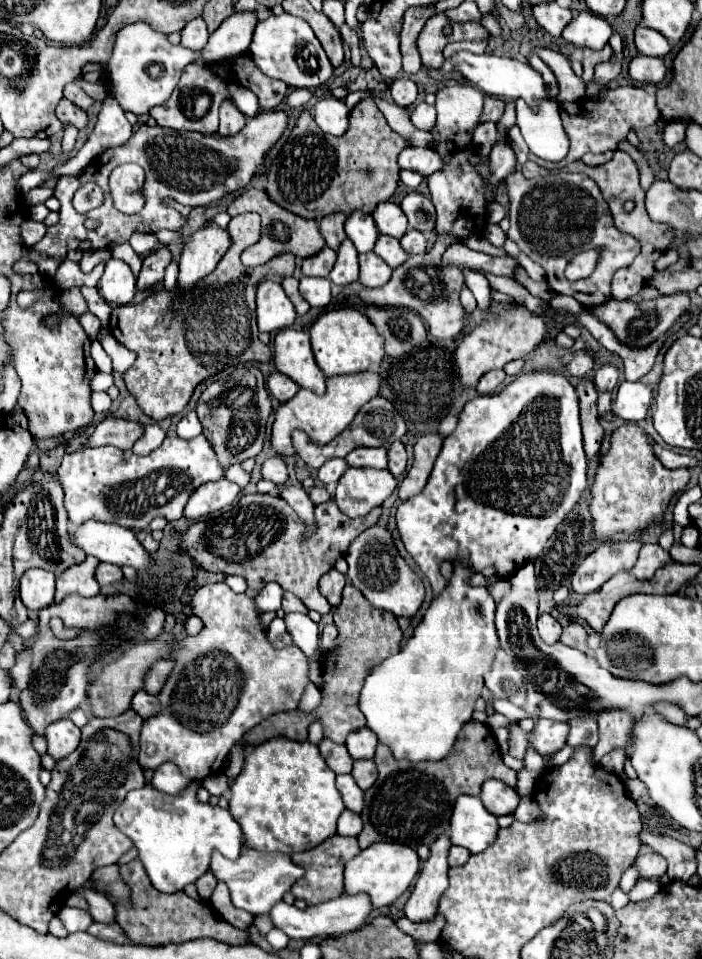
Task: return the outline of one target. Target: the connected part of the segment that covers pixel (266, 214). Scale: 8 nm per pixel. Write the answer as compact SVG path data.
M263 188L245 190L227 208L229 216L237 216L237 214L243 214L243 212L257 212L261 216L261 240L257 244L249 246L247 250L243 250L243 254L241 254L241 262L245 266L265 264L265 262L269 262L271 258L275 258L275 256L279 256L283 252L291 252L295 256L307 258L307 256L317 254L325 246L325 240L323 240L315 220L299 218L297 214L291 214L289 210L277 206L271 198L267 198L267 190L263 190Z

